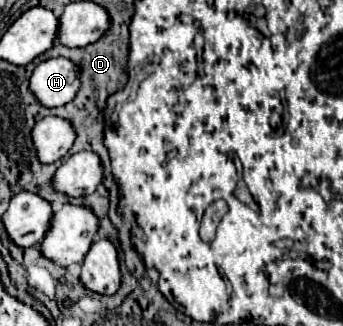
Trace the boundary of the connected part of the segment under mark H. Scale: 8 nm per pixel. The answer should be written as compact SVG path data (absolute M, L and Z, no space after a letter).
M50 58L36 66L30 78L32 92L44 106L64 106L80 90L80 68L70 58Z

